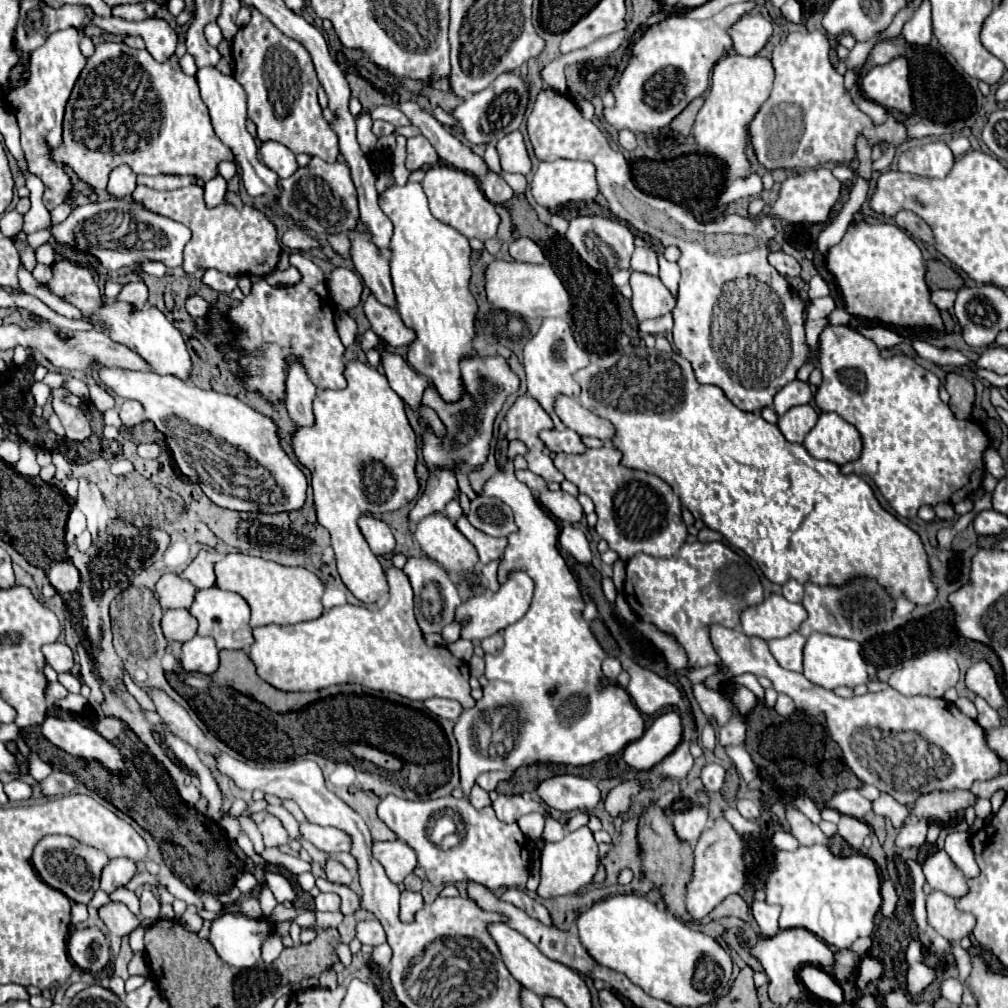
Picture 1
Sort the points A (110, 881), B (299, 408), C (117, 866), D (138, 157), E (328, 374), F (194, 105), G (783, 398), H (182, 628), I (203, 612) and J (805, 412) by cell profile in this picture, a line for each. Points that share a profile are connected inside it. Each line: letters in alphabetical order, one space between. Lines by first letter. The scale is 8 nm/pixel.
A C
B
D F
E
G
H
I
J

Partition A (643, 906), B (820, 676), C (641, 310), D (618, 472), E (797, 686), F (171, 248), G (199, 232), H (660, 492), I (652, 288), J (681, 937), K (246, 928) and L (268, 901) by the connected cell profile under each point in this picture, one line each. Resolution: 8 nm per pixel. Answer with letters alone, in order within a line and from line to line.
A J
B
C I
D H
E
F
G
K
L

